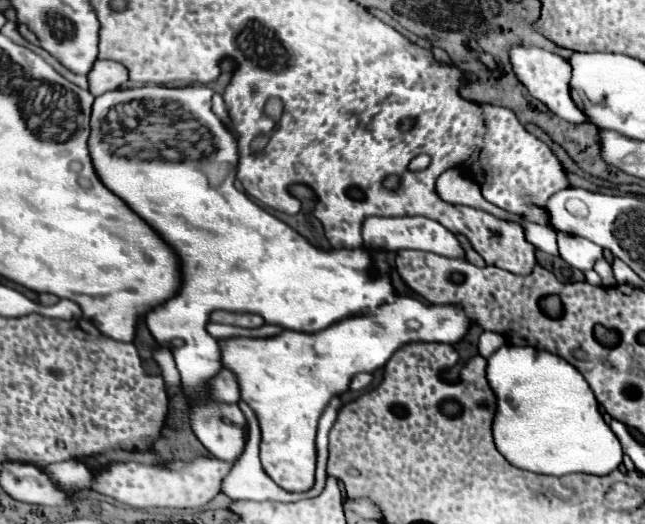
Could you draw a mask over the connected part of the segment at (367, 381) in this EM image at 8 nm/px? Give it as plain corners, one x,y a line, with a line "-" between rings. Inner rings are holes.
357,373
353,379
351,379
351,385
349,385
349,389
351,391
363,391
363,389
367,389
372,383
373,376
369,373

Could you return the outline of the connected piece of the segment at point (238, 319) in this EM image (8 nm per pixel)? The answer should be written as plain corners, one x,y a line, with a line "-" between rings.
213,311
211,321
213,323
225,323
225,325
237,325
237,327
261,327
265,323
259,315
231,313
231,311

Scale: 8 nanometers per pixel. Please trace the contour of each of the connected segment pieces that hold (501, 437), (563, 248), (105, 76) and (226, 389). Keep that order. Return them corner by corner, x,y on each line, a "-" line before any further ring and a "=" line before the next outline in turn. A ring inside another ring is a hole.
503,345
489,357
487,379
491,391
497,395
497,411
493,419
495,445
511,465
555,477
563,477
569,473
603,477
623,465
623,451
619,439
603,421
591,387
587,385
583,375
577,373
577,369
565,359
559,359
557,355
547,351
535,351
533,347
=
557,233
557,245
560,256
567,261
571,267
589,271
593,269
595,261
603,257
603,249
591,241
581,241
579,235
567,235
-
579,241
579,243
577,243
=
95,61
87,77
89,77
89,91
97,97
121,87
129,79
129,71
117,61
=
223,367
223,371
219,371
219,375
211,379
209,395
213,395
213,399
223,401
223,403
237,403
239,401
239,383
237,383
235,373
229,371
227,367

